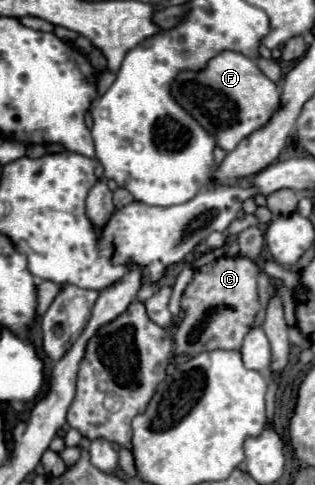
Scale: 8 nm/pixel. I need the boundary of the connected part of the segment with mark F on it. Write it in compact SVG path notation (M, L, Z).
M235 50L219 52L201 70L179 72L171 84L171 96L189 116L215 136L217 146L225 152L231 152L253 130L261 128L279 108L277 84L263 76L251 58Z

